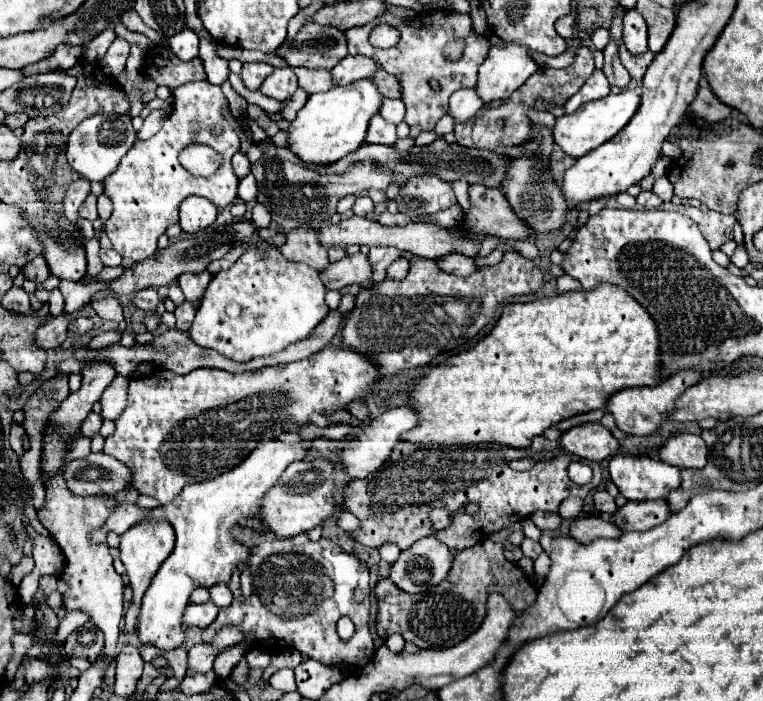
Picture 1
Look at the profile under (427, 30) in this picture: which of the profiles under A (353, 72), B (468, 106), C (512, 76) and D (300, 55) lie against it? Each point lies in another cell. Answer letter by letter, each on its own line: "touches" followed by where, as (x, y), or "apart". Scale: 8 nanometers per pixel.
A: touches (367, 56)
B: touches (454, 92)
C: touches (481, 64)
D: touches (346, 42)

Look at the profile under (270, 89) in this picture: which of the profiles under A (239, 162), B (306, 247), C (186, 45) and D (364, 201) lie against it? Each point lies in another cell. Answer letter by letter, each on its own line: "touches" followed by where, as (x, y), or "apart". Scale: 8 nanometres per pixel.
A: apart
B: apart
C: apart
D: apart

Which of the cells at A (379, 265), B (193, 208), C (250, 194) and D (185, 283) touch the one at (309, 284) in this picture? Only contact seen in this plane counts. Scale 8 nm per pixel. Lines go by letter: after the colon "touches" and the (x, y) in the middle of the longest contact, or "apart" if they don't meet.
A: apart
B: apart
C: apart
D: touches (204, 292)

